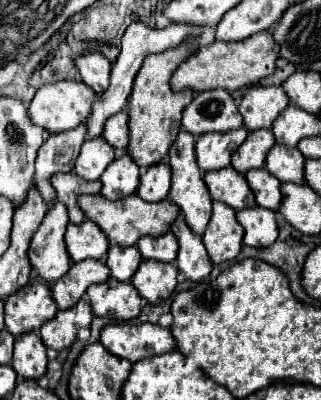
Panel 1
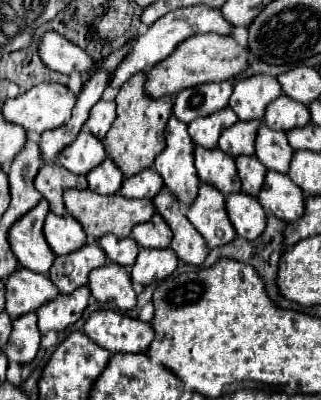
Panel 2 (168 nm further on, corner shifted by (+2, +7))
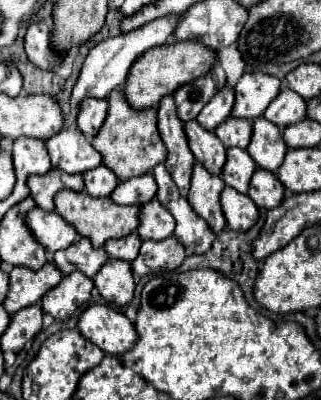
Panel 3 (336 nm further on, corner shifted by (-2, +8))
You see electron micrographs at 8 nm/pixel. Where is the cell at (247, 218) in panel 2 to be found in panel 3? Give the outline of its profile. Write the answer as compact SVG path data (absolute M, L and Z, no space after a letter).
M227 186L221 192L221 206L223 206L227 226L231 230L247 232L259 220L259 210L253 204L253 200L247 194L241 194L231 186Z

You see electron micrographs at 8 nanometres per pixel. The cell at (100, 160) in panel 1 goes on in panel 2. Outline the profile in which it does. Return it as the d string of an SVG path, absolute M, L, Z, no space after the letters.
M85 127L81 129L81 133L77 135L77 139L67 145L59 155L57 155L57 163L63 165L65 169L69 169L75 175L87 175L91 169L95 169L103 159L107 157L101 141L97 137L93 137Z

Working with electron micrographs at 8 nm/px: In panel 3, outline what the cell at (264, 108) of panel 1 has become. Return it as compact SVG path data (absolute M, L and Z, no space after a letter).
M245 72L235 86L235 106L231 114L235 118L255 120L265 112L271 100L277 98L279 90L279 78L263 72Z

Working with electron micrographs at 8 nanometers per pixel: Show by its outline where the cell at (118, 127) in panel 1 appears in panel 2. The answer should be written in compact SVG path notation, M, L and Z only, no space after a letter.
M99 101L97 105L93 105L93 109L89 111L89 119L87 119L87 127L89 131L101 139L105 137L105 133L111 129L115 119L115 103L113 101Z

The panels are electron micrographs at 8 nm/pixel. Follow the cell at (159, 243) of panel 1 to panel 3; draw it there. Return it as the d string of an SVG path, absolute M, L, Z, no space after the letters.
M157 198L141 206L141 224L137 228L141 240L165 240L175 230L173 216L159 204Z

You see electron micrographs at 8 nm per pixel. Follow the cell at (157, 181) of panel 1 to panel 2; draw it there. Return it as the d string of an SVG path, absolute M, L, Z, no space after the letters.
M145 169L145 171L125 179L119 193L129 199L143 199L143 197L153 199L161 187L163 187L161 175L155 169Z

